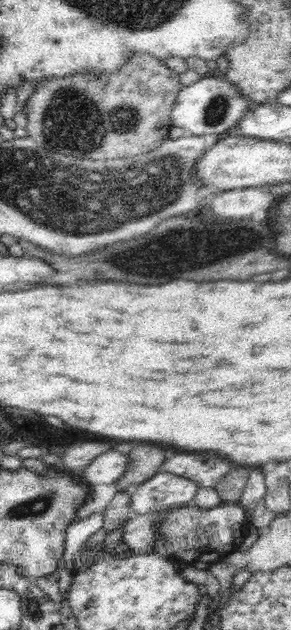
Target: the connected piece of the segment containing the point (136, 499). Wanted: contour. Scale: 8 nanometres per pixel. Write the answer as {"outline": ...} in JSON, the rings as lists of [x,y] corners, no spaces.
{"outline":[[[171,472],[155,473],[131,489],[132,514],[169,510],[187,505],[200,486]]]}

